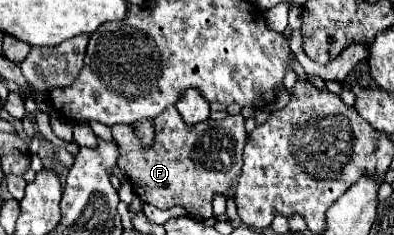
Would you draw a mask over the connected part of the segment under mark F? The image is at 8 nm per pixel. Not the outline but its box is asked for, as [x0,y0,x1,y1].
[111,105,245,219]

